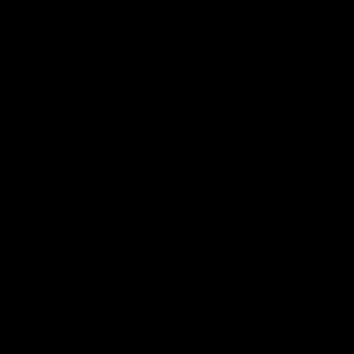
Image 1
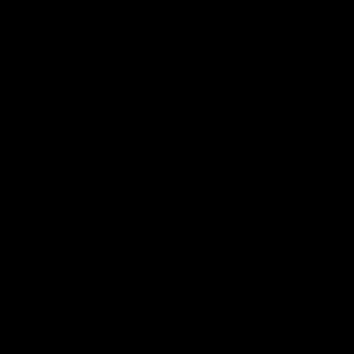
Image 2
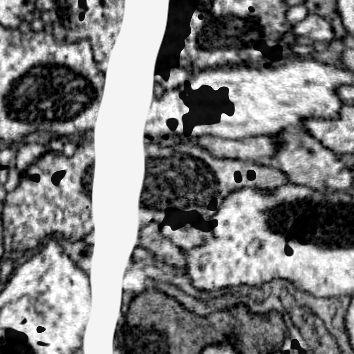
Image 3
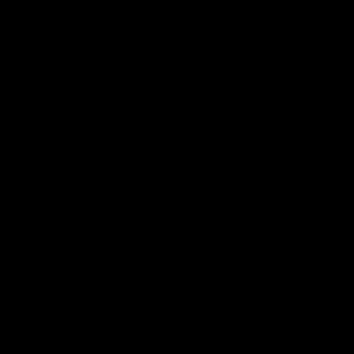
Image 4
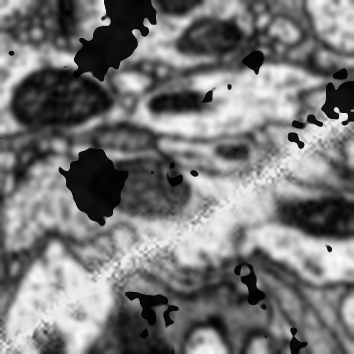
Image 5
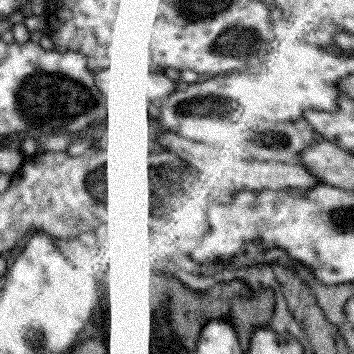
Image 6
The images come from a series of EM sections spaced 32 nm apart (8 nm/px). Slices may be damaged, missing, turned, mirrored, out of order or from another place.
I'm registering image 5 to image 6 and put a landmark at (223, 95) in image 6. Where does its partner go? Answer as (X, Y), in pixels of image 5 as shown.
(197, 90)

